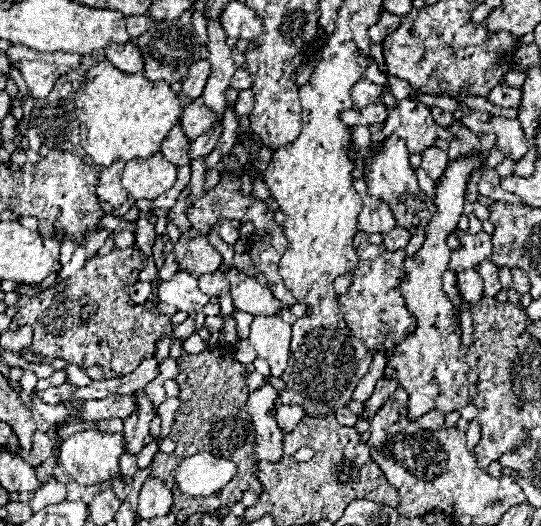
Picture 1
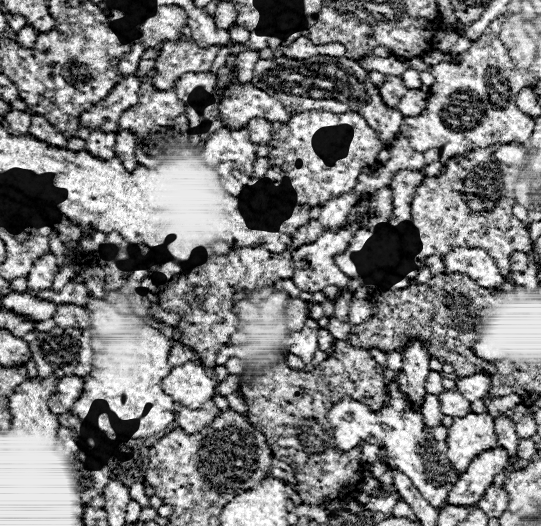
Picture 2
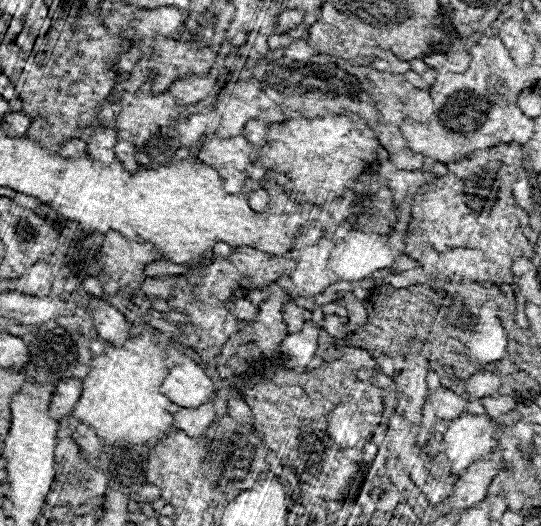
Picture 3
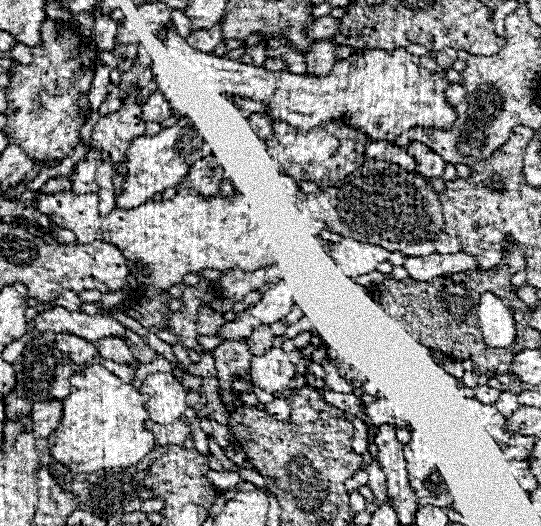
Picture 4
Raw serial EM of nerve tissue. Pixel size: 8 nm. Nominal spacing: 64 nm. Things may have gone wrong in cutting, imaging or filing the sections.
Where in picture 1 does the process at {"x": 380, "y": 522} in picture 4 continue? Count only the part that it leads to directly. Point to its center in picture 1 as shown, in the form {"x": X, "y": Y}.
{"x": 53, "y": 414}

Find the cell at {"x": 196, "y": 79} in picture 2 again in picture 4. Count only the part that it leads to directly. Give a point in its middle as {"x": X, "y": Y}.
{"x": 157, "y": 110}

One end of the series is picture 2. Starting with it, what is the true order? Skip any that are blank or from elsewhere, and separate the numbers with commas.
2, 3, 1, 4

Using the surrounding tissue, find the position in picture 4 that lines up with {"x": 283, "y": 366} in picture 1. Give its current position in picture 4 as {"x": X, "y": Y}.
{"x": 385, "y": 246}

